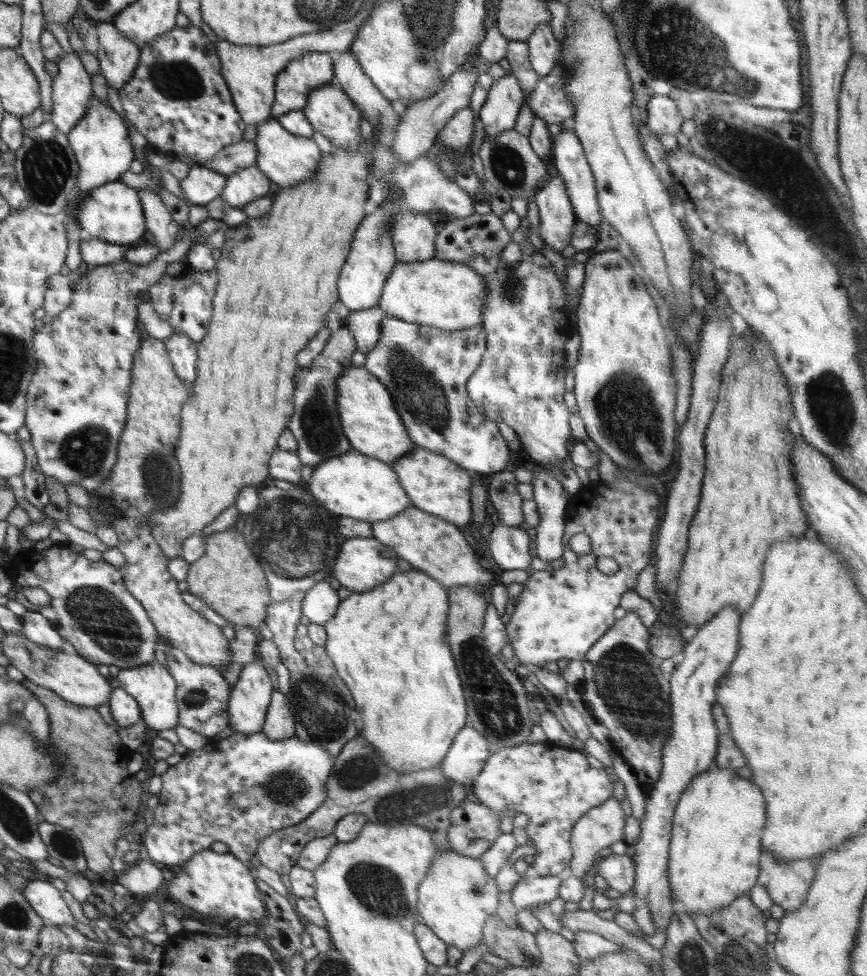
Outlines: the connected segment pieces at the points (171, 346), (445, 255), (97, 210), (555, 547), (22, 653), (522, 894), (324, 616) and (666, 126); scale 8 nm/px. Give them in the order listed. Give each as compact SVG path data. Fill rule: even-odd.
M175 331L172 336L164 340L164 344L178 378L190 389L197 377L196 343L188 338L188 335Z
M472 214L468 218L451 218L444 224L444 228L437 232L435 238L434 257L440 260L454 261L473 268L478 276L485 276L489 272L495 272L501 265L500 256L502 250L511 241L511 233L496 215Z
M113 181L89 192L89 197L74 209L76 221L86 237L94 237L106 242L132 246L146 234L145 212L142 209L140 192L121 181Z
M547 467L535 472L531 484L539 512L539 521L533 529L533 549L540 560L550 562L563 556L563 536L567 523L566 512L570 494L547 472Z
M21 633L5 634L2 638L2 654L10 661L10 665L23 672L25 679L33 684L41 685L56 693L63 700L85 707L106 705L111 703L113 690L110 677L101 675L95 664L76 654L66 654L61 649L35 644L26 640Z
M561 873L556 876L542 876L538 877L533 874L523 876L511 890L512 892L512 903L519 909L526 909L528 906L538 905L539 903L549 903L558 897L558 887L560 886L561 880L564 878L564 874Z
M320 581L303 598L301 613L311 623L324 626L334 618L340 603L337 590L329 582Z
M654 93L646 106L646 112L647 126L658 135L677 136L685 119L668 95Z

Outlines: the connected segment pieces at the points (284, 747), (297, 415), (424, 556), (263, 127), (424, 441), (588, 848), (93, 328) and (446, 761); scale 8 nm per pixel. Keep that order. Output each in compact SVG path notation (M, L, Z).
M262 731L256 733L233 733L232 735L221 739L217 744L208 743L204 748L197 751L188 751L183 755L182 760L175 766L170 766L166 772L160 775L162 778L162 788L160 791L160 799L158 806L154 810L154 818L152 825L144 827L143 834L139 838L139 842L143 848L143 855L152 862L163 862L167 865L181 865L190 860L195 854L208 850L214 842L224 842L228 846L230 854L237 857L244 863L247 863L255 856L258 845L261 840L265 840L273 832L282 830L283 828L302 822L307 816L310 816L314 810L326 800L327 780L334 768L336 759L330 757L330 753L321 744L316 744L311 740L302 740L297 736L286 737L282 740L270 740Z
M346 320L333 332L322 352L307 368L299 369L296 374L296 388L293 396L294 414L288 422L288 430L297 440L296 453L303 466L318 466L323 460L340 456L351 449L350 443L340 426L337 409L337 380L350 368L352 354L357 350L356 341Z
M413 505L388 520L374 522L372 530L376 540L383 542L413 568L424 571L446 589L471 586L489 596L495 580L500 581L491 570L480 565L479 552L472 550L458 526Z
M269 118L264 124L257 125L256 166L271 181L282 189L300 185L310 179L320 165L322 153L312 138L288 132L276 118Z
M387 315L381 322L379 341L366 353L364 364L370 374L386 386L402 424L417 446L440 453L467 471L477 472L485 477L509 469L511 454L506 440L498 431L498 424L486 419L476 408L466 388L468 379L482 360L486 343L487 334L481 325L450 331Z
M612 796L608 797L602 804L591 808L583 814L571 829L570 844L573 852L571 863L567 871L576 878L584 878L584 882L591 882L592 874L596 865L597 852L603 848L608 848L611 844L625 840L624 810L619 800Z
M206 220L195 229L187 227L168 252L159 253L146 264L118 261L108 265L97 265L74 285L68 308L56 315L51 324L45 324L34 336L34 352L38 352L38 376L30 387L30 420L25 425L31 434L31 445L35 448L40 470L45 478L55 478L66 484L76 483L87 492L98 492L109 478L117 461L117 448L127 420L129 388L132 382L132 363L141 345L142 338L136 327L139 319L137 305L143 302L142 293L148 294L162 275L167 264L179 262L189 242L197 236L209 236L216 230L228 228L223 220Z
M467 723L454 737L447 756L442 760L441 773L454 784L471 784L490 756L492 756L492 753L490 753L490 746L486 742L485 736L476 732Z

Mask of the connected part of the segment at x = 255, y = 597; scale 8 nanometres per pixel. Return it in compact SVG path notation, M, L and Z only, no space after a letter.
M234 525L226 531L212 533L206 538L205 555L189 564L187 577L185 578L185 581L189 584L187 591L197 596L204 604L208 604L226 621L232 622L232 626L258 629L266 621L268 605L271 601L269 586L261 564L251 554L244 540L240 525Z

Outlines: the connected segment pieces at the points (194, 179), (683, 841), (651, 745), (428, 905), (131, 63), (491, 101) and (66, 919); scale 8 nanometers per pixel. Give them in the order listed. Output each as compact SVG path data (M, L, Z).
M202 165L189 170L186 178L180 181L180 188L189 205L206 205L221 196L226 177L212 172Z
M710 766L695 776L678 799L669 842L668 876L671 903L676 913L710 914L734 903L757 885L759 860L763 853L762 832L766 824L766 800L762 790L748 779L738 777L734 769Z
M627 611L624 618L617 620L602 638L596 640L582 659L585 672L579 685L579 691L583 694L582 700L587 702L591 714L598 719L598 722L608 727L610 738L616 743L617 753L635 771L636 779L643 786L646 795L661 776L662 752L671 733L671 689L669 676L659 669L662 662L662 659L650 653L649 628L642 624L634 611Z
M449 846L449 850L437 850L426 878L418 885L417 909L422 922L443 940L448 947L455 946L460 950L468 950L483 940L483 928L486 919L496 912L501 892L494 878L490 878L479 857L464 856Z
M112 22L96 25L97 59L107 85L120 91L133 77L140 62L141 48L122 34Z
M511 73L494 81L487 92L487 99L478 112L478 118L485 129L484 139L496 139L501 132L515 127L518 113L526 98L517 77Z
M30 875L30 882L24 887L26 901L37 911L38 916L52 925L68 925L75 927L75 919L60 891L46 878Z

